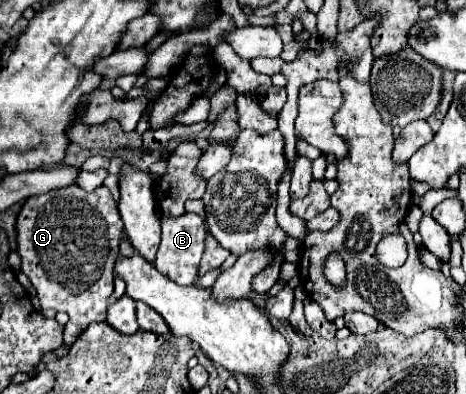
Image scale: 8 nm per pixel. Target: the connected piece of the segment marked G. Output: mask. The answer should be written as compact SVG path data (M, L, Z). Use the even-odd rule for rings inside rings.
M72 185L46 195L30 197L22 205L16 217L16 241L18 241L16 251L22 259L22 273L34 285L40 305L68 313L70 319L64 327L66 345L72 345L76 341L78 331L88 327L92 321L106 319L108 301L114 291L114 263L118 259L120 239L124 239L124 229L122 229L118 203L114 201L108 187L104 185L92 193Z

